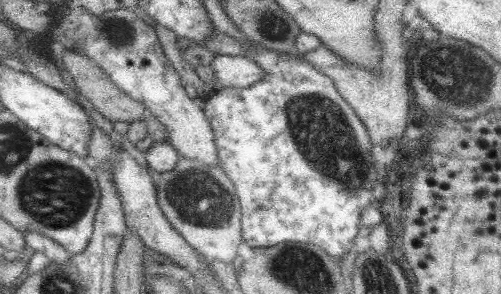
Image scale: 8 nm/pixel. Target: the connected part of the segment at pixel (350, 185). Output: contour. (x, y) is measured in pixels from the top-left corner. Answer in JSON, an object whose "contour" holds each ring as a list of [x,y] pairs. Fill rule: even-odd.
{"contour":[[[258,45],[258,47],[249,47],[249,56],[262,72],[262,77],[248,87],[241,90],[225,90],[212,94],[204,101],[205,118],[210,124],[213,131],[213,142],[217,149],[217,163],[222,171],[229,177],[229,180],[235,187],[239,204],[241,205],[241,237],[244,247],[248,250],[254,248],[270,248],[278,243],[297,242],[311,244],[318,247],[326,254],[331,255],[336,261],[342,259],[348,252],[354,251],[354,239],[358,233],[359,215],[367,205],[373,205],[377,208],[380,206],[380,200],[372,197],[372,187],[376,185],[376,171],[372,157],[370,157],[370,145],[367,131],[355,111],[342,99],[338,93],[332,79],[324,72],[318,71],[310,62],[297,58],[294,54],[281,52],[278,50],[269,50],[268,48]]]}

